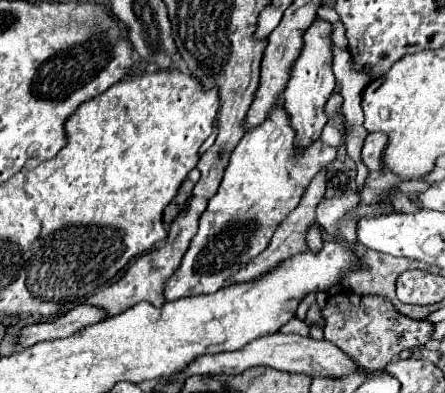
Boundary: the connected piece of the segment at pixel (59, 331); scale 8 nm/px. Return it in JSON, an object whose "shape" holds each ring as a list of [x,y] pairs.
{"shape":[[[81,305],[75,307],[51,321],[41,321],[41,323],[33,323],[21,329],[17,345],[21,347],[31,347],[35,343],[41,341],[51,341],[51,339],[61,339],[61,337],[69,337],[77,331],[81,331],[83,327],[95,323],[95,321],[103,321],[103,311],[99,309],[91,309],[89,305]]]}

